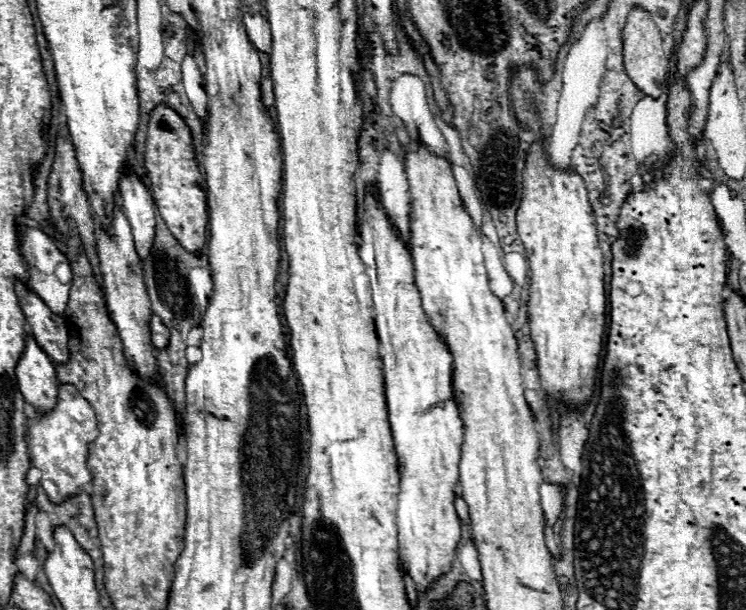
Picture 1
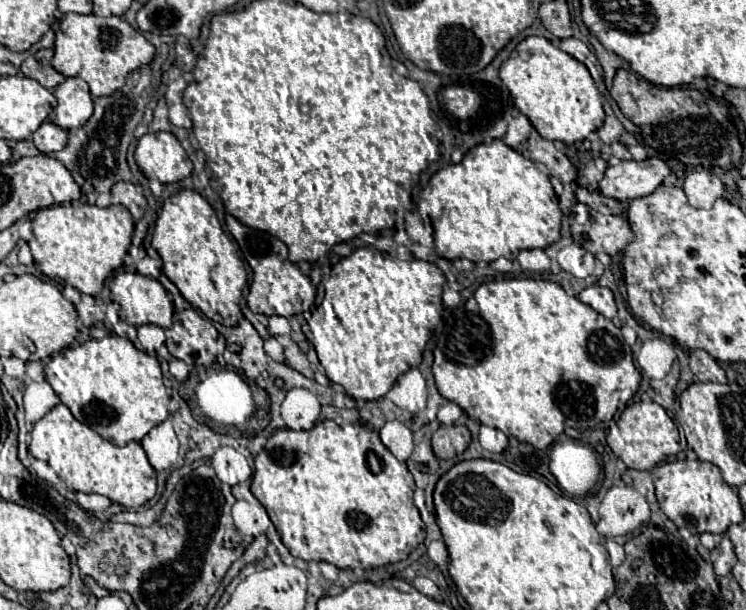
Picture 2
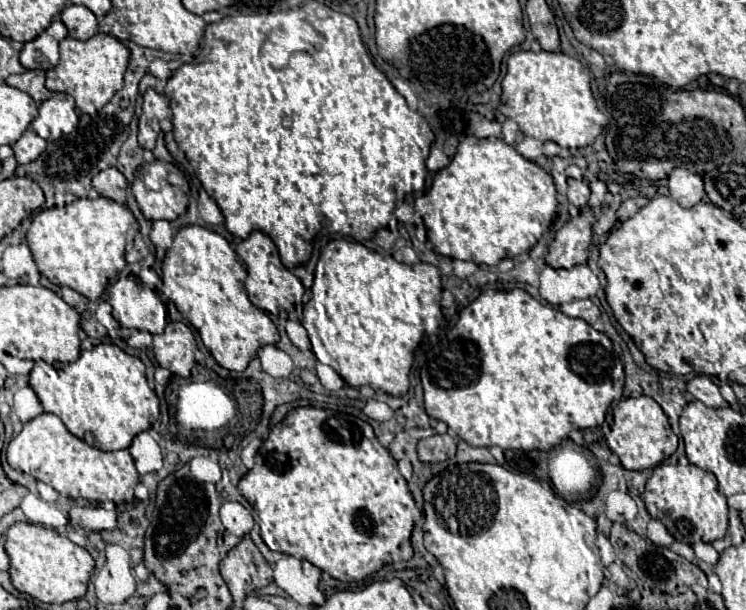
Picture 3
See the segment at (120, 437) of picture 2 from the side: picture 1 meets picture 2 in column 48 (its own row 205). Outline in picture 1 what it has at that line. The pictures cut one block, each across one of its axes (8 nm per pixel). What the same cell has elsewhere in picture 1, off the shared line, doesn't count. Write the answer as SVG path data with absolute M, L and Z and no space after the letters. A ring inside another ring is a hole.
M366 192L362 210L362 242L358 254L370 278L372 302L379 310L376 324L379 336L384 336L384 396L394 450L402 472L400 492L396 496L398 554L400 566L414 580L416 590L424 590L426 584L432 584L440 574L450 570L460 540L460 518L454 508L454 498L462 444L462 418L454 400L454 364L444 336L440 336L428 322L414 280L410 250L400 234L394 236L396 228L392 226L380 196Z

